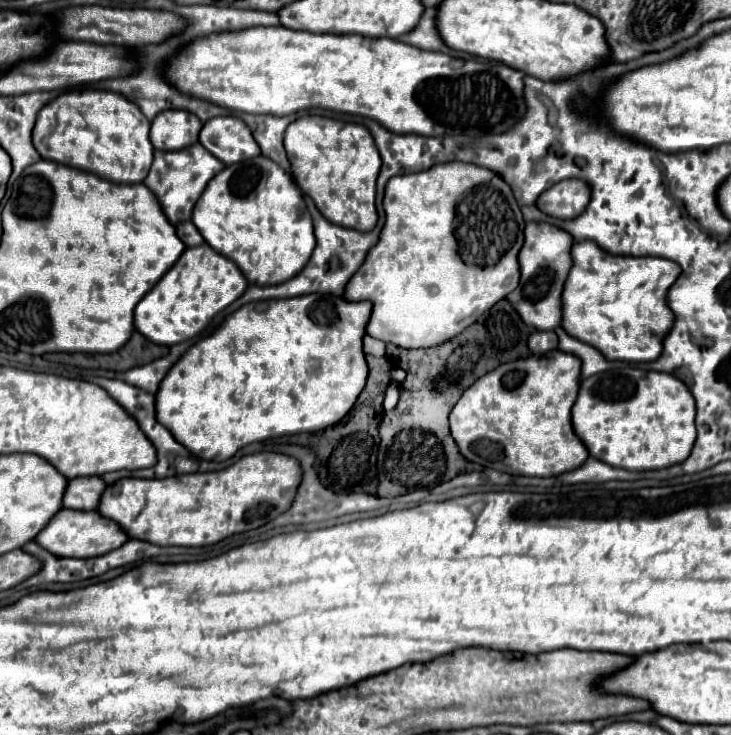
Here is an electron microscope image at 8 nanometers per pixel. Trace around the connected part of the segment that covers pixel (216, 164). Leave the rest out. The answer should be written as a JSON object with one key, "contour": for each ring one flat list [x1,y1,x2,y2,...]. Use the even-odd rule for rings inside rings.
{"contour":[[197,142,191,148,183,148,179,152,155,152,155,160,153,160,149,176,145,178,145,184,151,188,151,192,155,192,169,222,177,226,181,222,191,220,191,210,195,202,203,194,209,180,215,178,223,168,225,168,223,162,215,160,215,156,211,156,211,152,207,152]]}

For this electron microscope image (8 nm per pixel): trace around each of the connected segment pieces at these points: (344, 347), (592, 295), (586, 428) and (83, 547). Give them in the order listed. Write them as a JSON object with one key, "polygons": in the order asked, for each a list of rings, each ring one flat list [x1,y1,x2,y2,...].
{"polygons":[[[307,294,299,298,287,298,287,300,263,300,263,302,251,302,235,310,227,316,227,320,207,338,193,344,165,374,165,378,159,384,159,390,155,394,155,414,159,424,163,424,173,438,183,444,195,458,201,460,215,460,223,462,231,458,239,448,251,444,251,442,263,442,277,436,287,434,301,434,301,432,321,432,329,426,335,426,355,404,357,396,361,394,365,380,367,380,367,362,363,354,363,334,365,326,371,316,371,302,347,302,341,296,323,296,323,294]],[[585,240,577,242,571,248,573,268,569,270,565,288,563,288,563,330,597,348,607,360,625,360,625,362,653,362,663,350,663,336,673,326,673,312,667,306,667,290,677,280,681,268,665,258,635,258,635,256,613,256,601,250,595,242]],[[613,368,581,382,571,410,573,430,589,450,589,456,623,470,661,470,683,462,695,444,695,400,689,388,665,372,647,372,639,368]],[[59,510,53,520,37,534,35,542,39,542,41,548,55,556,75,556,75,558,87,558,87,556,101,556,105,552,111,552,123,544,127,534,119,530,119,526,107,518,103,518,99,512,81,512,81,510]]]}

